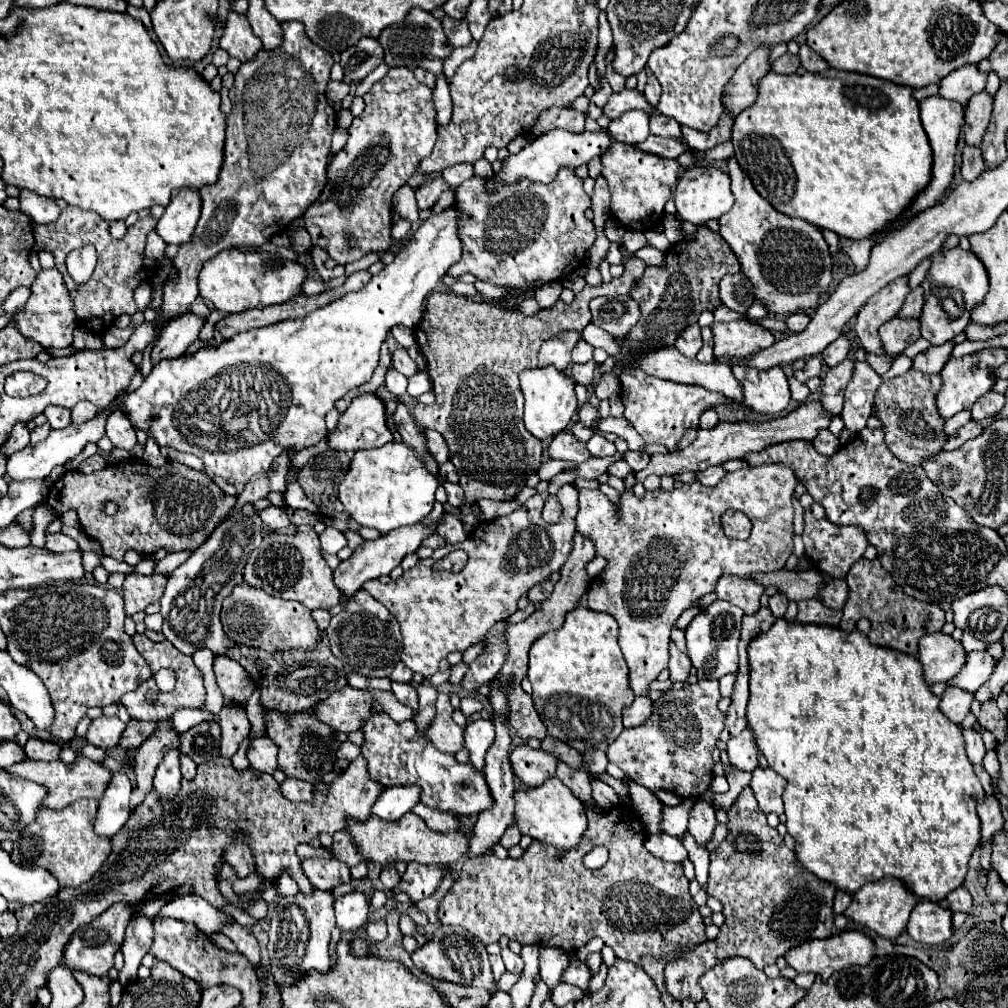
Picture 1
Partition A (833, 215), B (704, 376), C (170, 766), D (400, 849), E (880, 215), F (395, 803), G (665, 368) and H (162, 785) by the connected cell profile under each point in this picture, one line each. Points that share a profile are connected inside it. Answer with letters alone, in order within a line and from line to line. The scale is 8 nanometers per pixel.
A E
B G
C H
D
F

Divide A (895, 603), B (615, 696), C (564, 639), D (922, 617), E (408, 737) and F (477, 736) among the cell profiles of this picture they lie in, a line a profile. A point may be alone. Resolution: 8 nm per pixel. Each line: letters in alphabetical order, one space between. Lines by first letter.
A D
B C
E
F

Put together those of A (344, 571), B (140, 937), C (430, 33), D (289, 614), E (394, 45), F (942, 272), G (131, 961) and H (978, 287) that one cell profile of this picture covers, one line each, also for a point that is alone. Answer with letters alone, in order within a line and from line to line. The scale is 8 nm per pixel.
A
B G
C E
D
F H

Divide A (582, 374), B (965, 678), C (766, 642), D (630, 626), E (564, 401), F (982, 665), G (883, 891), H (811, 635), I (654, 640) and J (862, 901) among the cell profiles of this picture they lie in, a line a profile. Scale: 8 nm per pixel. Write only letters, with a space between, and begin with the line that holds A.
A
B F
C H
D I
E
G J

